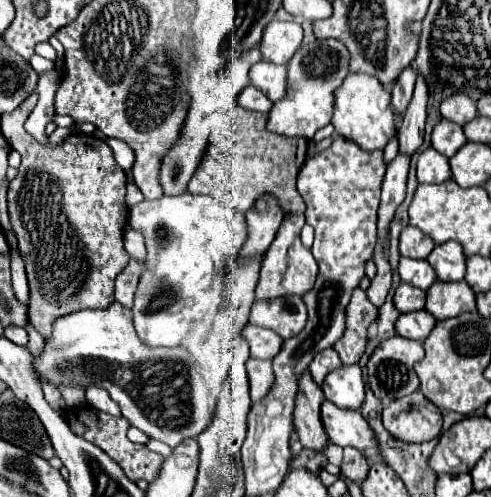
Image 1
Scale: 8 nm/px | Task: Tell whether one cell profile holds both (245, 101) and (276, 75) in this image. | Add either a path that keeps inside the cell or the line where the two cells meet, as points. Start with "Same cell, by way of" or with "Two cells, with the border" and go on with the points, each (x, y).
Two cells, with the border (249, 84), (252, 84), (254, 87), (260, 89), (260, 91), (264, 93), (264, 95), (266, 95), (266, 97), (268, 97), (270, 101), (273, 102)

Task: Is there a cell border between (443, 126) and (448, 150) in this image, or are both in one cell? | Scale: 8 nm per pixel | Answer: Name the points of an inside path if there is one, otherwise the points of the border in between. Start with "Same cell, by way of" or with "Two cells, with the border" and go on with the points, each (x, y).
Same cell, by way of (440, 143), (448, 148)

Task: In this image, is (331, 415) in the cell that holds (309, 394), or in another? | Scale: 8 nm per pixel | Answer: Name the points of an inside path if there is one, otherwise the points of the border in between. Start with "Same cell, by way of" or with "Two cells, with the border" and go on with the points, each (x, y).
Two cells, with the border (325, 399), (325, 401), (321, 404), (320, 417), (322, 420), (322, 425), (324, 426), (326, 435), (328, 436), (329, 440)

